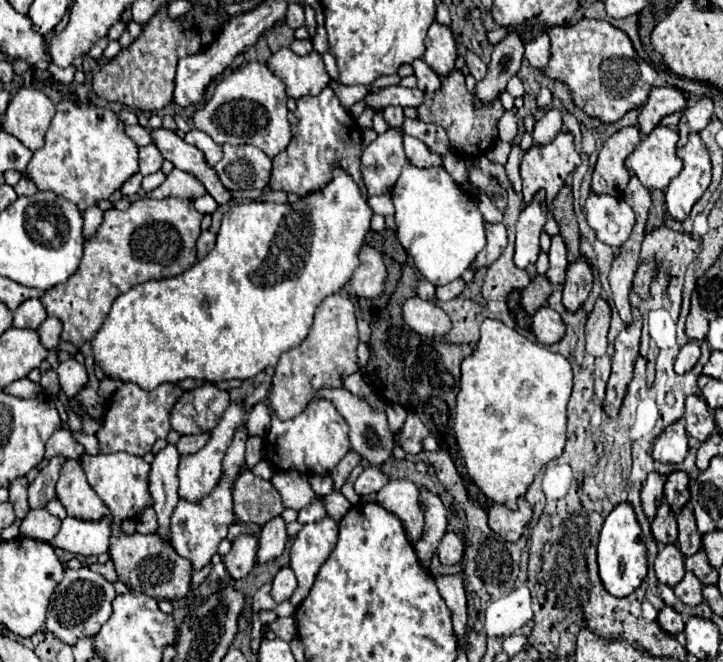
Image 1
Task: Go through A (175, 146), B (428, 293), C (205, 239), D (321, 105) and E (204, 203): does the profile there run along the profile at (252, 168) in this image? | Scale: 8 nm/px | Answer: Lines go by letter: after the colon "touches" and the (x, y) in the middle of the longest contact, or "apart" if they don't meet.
A: touches (220, 180)
B: apart
C: apart
D: touches (270, 172)
E: apart

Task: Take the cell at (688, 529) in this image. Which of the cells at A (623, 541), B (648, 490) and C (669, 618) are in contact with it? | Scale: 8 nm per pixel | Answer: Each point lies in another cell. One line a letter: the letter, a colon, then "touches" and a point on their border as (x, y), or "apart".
A: apart
B: apart
C: apart

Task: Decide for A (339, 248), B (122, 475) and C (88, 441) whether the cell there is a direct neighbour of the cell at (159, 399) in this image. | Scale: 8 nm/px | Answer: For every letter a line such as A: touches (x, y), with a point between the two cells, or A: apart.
A: touches (144, 388)
B: touches (119, 451)
C: touches (97, 442)

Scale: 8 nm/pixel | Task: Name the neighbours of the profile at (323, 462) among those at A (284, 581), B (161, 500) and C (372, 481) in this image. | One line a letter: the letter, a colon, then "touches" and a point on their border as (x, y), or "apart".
A: apart
B: apart
C: apart

